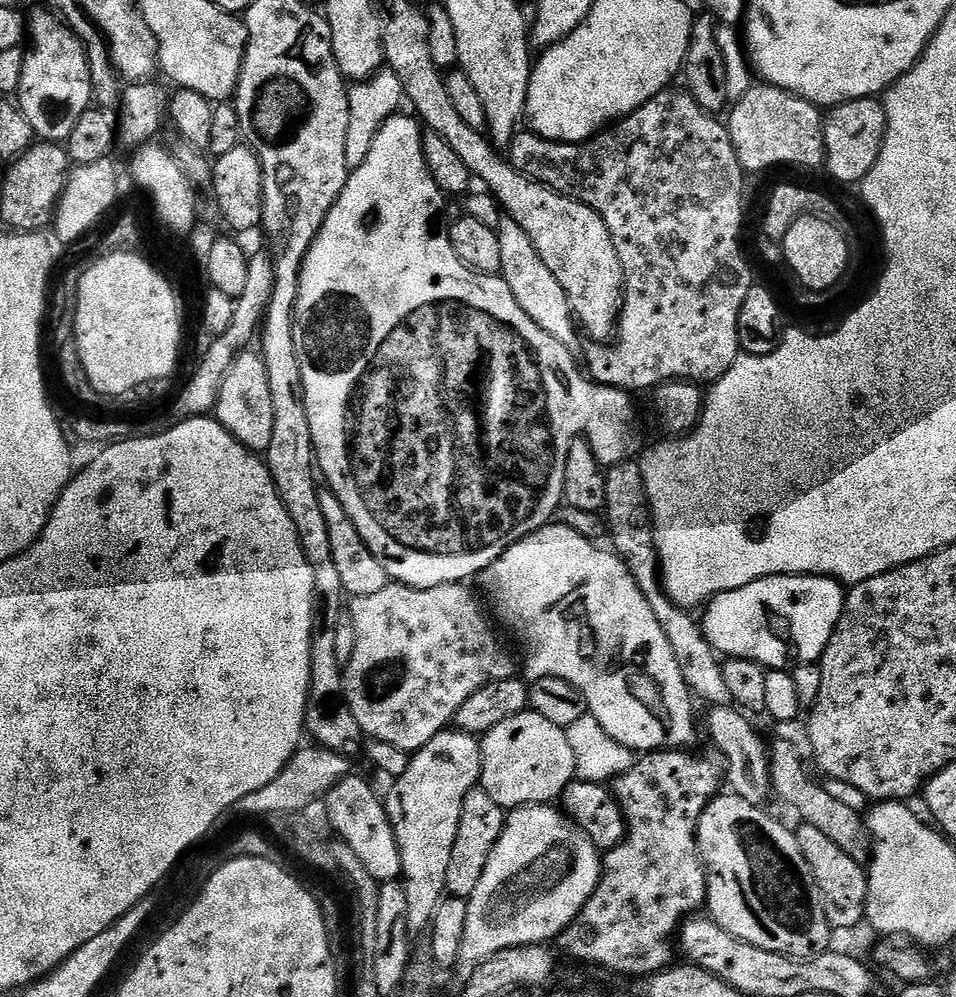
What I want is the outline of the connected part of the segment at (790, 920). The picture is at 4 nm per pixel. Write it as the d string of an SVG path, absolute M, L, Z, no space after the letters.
M718 794L706 806L706 810L700 819L700 825L696 827L696 847L700 855L700 863L706 873L707 895L706 895L706 912L711 919L715 920L722 930L734 934L742 942L750 942L750 946L758 946L762 950L777 952L783 956L793 956L795 960L809 960L811 956L817 956L823 952L829 951L828 944L834 936L834 929L826 922L826 914L820 905L820 898L816 894L816 889L812 886L812 876L808 873L806 858L802 858L802 850L796 841L795 831L784 824L779 824L772 816L767 816L763 807L746 802L740 796L735 794Z

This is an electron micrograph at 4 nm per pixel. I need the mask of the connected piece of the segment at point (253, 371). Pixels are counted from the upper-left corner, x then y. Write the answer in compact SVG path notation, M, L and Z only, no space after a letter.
M241 352L230 366L220 387L214 418L243 448L250 449L254 454L264 454L274 434L274 398L270 398L270 382L263 359L253 352Z

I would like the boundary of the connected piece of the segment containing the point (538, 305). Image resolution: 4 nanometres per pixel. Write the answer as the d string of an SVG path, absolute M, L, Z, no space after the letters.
M504 218L498 227L498 247L502 254L502 266L499 275L504 277L506 286L510 286L510 294L518 298L518 306L546 330L558 342L572 346L575 345L576 332L578 336L578 324L572 314L572 307L566 298L566 290L558 286L558 278L550 274L546 262L538 258L538 250L534 250L534 242L530 242L530 234L518 226L518 222Z

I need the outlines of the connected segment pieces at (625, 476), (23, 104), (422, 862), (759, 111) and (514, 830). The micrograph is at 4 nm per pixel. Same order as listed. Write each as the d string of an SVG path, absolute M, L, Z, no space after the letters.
M623 460L611 465L604 473L606 484L606 498L604 499L603 515L608 515L608 532L612 535L611 551L620 557L628 568L638 590L642 592L650 609L654 612L659 626L662 628L670 647L678 660L678 669L682 670L686 686L693 697L705 700L705 705L713 708L727 708L733 703L730 690L722 678L721 657L712 643L704 639L703 627L698 623L691 611L680 608L666 594L660 559L654 542L654 528L652 527L652 509L648 507L648 495L642 478L642 470L636 460Z
M37 6L32 16L30 12L26 20L26 32L30 43L24 53L18 106L22 114L26 114L26 122L30 122L33 133L41 141L67 141L78 118L82 118L82 114L86 114L86 110L94 104L90 66L84 44L57 13L43 6Z
M445 730L439 732L433 740L426 742L418 751L411 753L406 770L395 777L392 789L384 800L384 808L388 812L388 821L394 830L396 845L400 851L400 874L406 890L406 906L408 907L408 927L427 929L432 923L432 915L436 913L436 905L440 903L446 892L446 870L450 866L450 858L454 850L454 838L458 834L458 822L462 818L462 802L466 802L466 794L480 783L481 741L469 732Z
M757 83L731 105L726 116L730 142L738 154L738 162L745 173L764 172L775 164L801 164L804 168L820 168L824 163L824 116L816 105L790 94L772 84Z
M528 804L524 808L511 809L494 850L490 850L490 858L486 858L478 884L466 897L460 960L475 966L507 948L555 941L592 897L600 881L601 867L602 856L596 845L559 807Z

